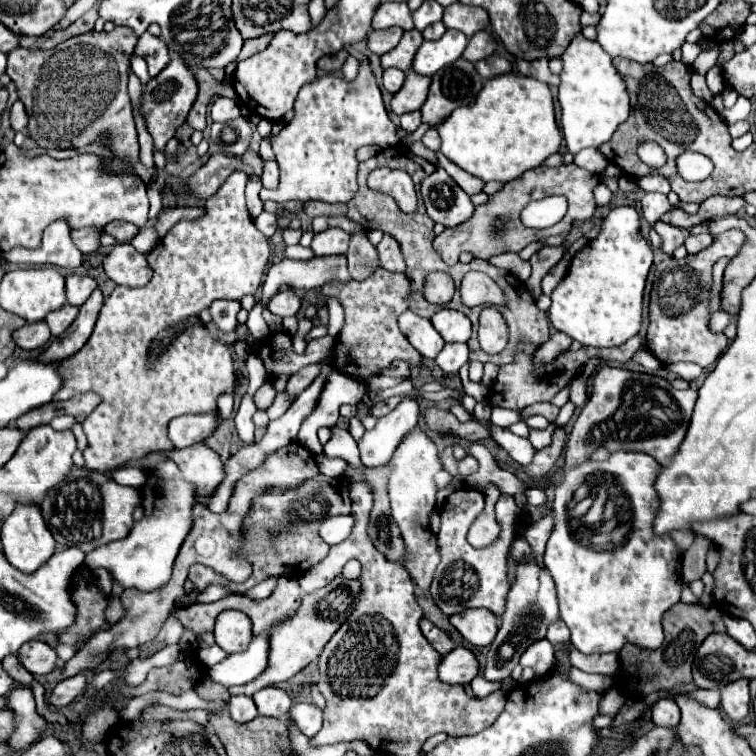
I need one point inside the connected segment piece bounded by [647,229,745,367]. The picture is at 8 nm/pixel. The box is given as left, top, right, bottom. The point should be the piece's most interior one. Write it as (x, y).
(678, 332)

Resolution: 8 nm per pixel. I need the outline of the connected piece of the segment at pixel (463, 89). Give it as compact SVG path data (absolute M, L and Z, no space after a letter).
M459 59L435 73L429 97L421 107L423 123L435 125L451 115L453 109L469 105L483 87L483 77L475 71L473 63Z

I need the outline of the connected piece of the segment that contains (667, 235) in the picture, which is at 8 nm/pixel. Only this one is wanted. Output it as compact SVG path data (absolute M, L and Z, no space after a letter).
M659 221L655 225L655 231L661 237L661 251L667 253L667 255L671 255L679 245L683 245L683 241L687 237L687 233L683 229L679 229L675 225L669 225L669 223L663 223L663 221Z

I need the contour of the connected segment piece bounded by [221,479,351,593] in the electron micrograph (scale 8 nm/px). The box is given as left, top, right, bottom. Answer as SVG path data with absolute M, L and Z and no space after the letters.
M315 479L305 481L303 485L289 489L285 493L281 491L267 491L263 497L257 497L253 503L253 509L249 517L245 519L245 535L247 535L247 559L253 563L253 575L245 583L221 583L231 589L231 593L245 593L253 585L261 583L267 577L301 577L309 567L319 563L321 559L327 557L329 545L319 537L319 521L325 521L329 515L341 515L341 513L351 513L351 499L341 493L341 489L333 487L331 483L321 483Z

